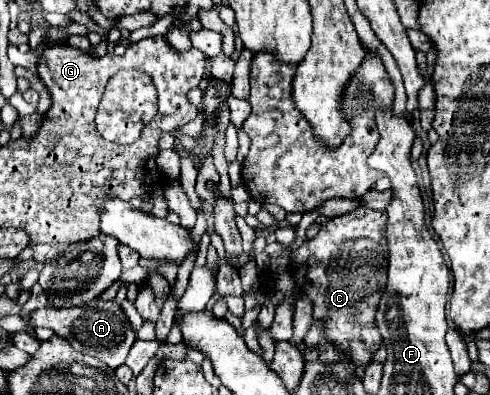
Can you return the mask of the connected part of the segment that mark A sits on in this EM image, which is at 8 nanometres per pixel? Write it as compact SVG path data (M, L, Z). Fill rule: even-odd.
M115 299L109 301L93 301L85 307L71 307L71 309L53 309L53 307L41 307L31 313L31 321L35 327L49 327L59 337L65 337L77 351L85 355L93 355L107 363L109 367L117 369L125 363L129 347L135 343L137 335L133 327L129 325L129 319L125 317L121 305Z

